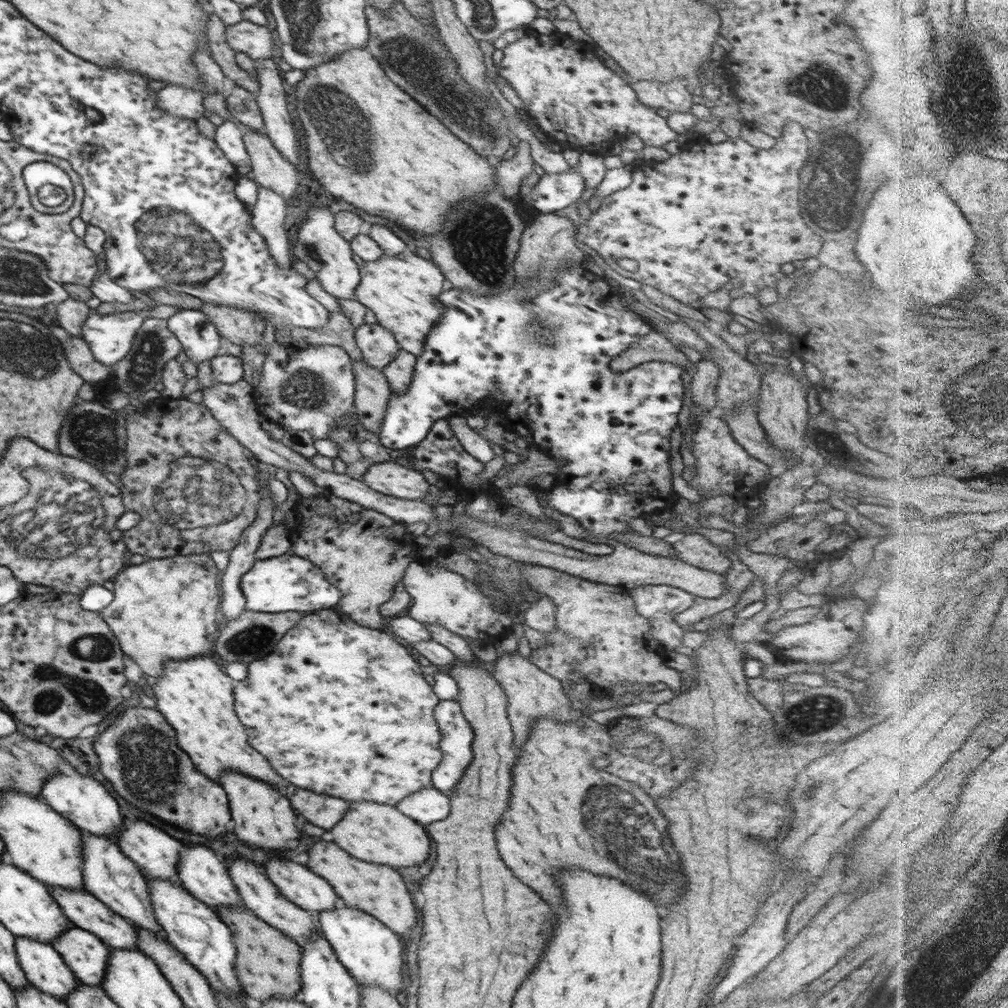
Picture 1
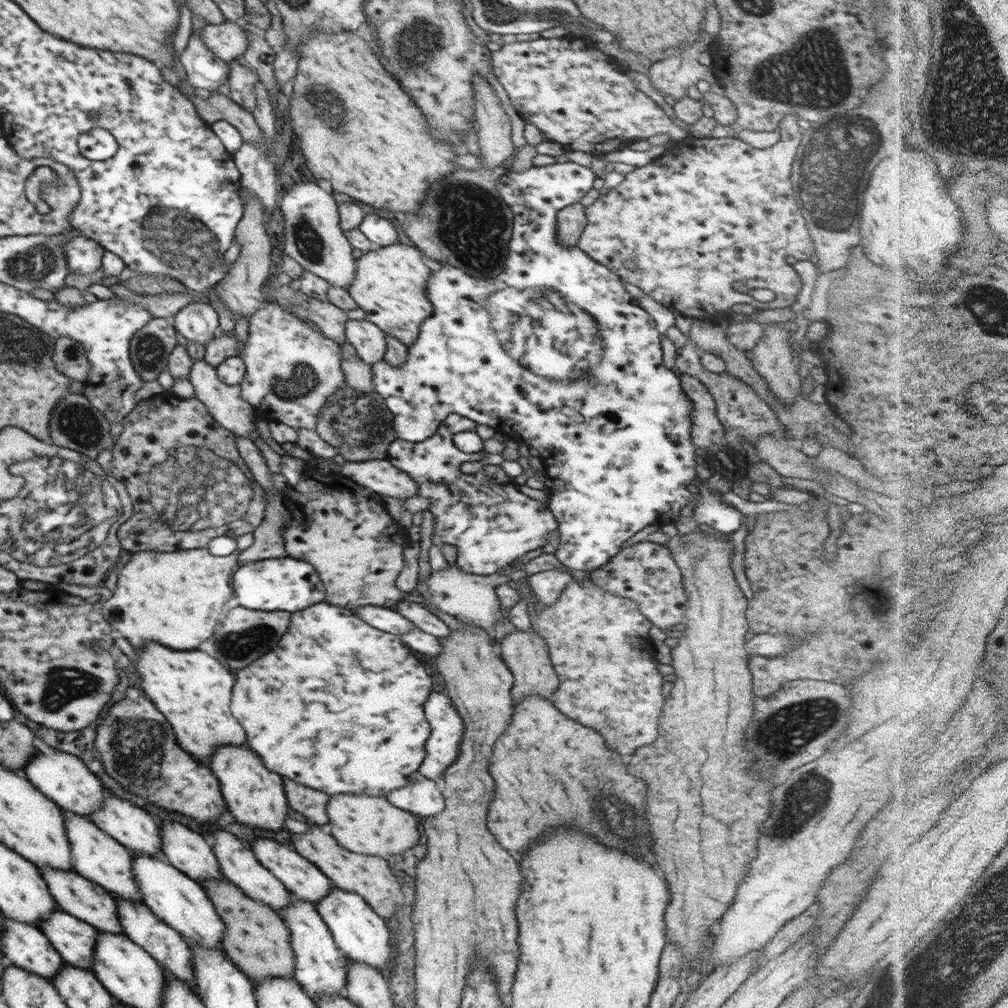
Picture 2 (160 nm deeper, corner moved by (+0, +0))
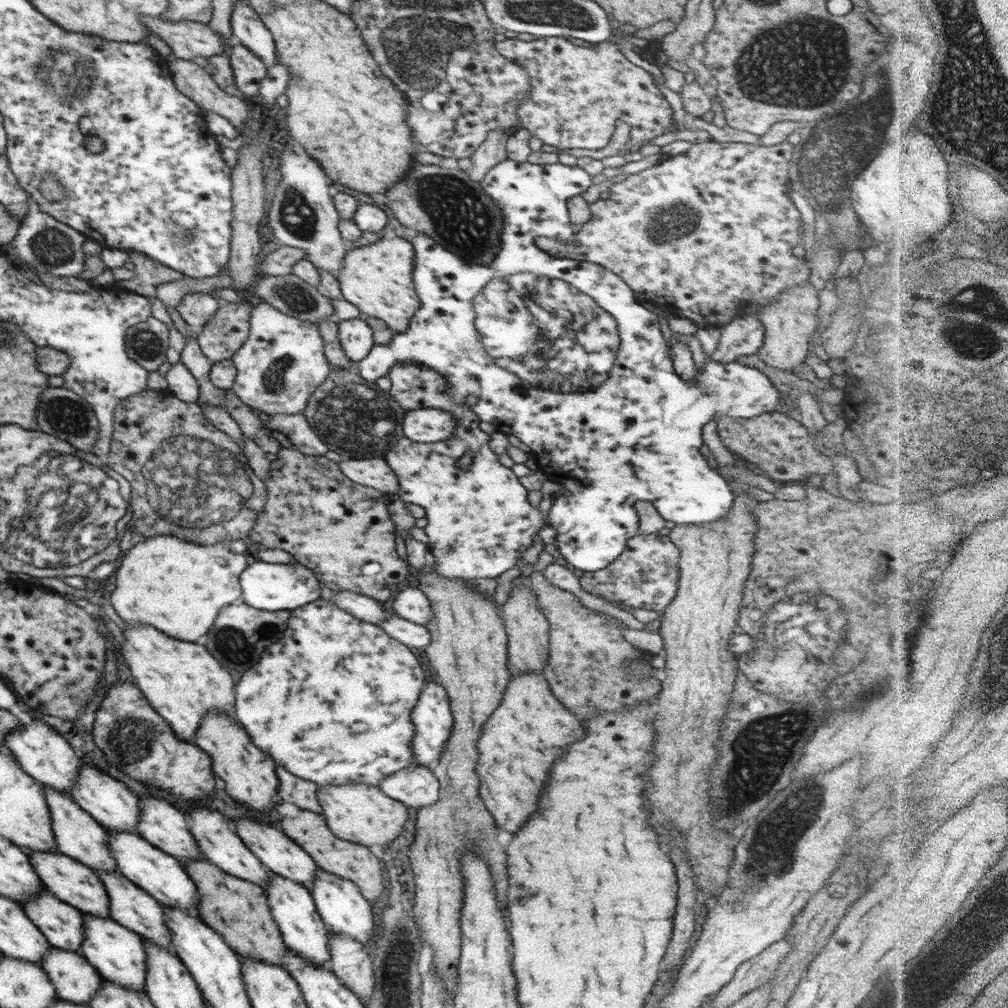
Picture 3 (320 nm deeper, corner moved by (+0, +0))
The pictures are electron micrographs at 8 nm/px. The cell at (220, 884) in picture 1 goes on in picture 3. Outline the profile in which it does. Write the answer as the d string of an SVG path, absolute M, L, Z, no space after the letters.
M150 794L140 797L140 799L139 821L136 825L137 834L145 838L156 848L177 858L182 864L186 864L189 860L204 859L196 839L190 832L187 815L174 808L170 802L154 798Z

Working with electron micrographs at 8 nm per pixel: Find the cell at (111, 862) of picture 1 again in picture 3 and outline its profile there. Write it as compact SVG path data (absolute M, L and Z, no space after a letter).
M43 786L43 793L50 811L51 827L57 851L71 856L79 863L90 867L94 872L100 869L106 872L114 871L122 875L116 868L114 857L111 855L106 829L70 796L66 796L63 792L49 786Z

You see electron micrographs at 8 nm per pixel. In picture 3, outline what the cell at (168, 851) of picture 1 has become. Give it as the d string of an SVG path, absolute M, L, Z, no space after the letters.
M82 763L77 779L69 790L69 796L105 829L137 834L136 825L139 821L141 799L126 787L124 781L105 774L94 764Z

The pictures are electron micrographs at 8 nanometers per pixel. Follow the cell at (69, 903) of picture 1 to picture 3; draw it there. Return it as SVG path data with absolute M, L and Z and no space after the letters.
M27 851L30 864L34 867L39 879L44 886L62 902L72 904L74 908L92 914L92 916L110 917L109 916L109 896L106 892L103 882L99 879L94 870L85 864L79 863L78 860L71 856L56 852L38 852Z

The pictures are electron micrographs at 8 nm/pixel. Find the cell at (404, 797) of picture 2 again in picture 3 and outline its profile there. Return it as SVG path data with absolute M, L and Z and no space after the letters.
M414 762L404 770L384 777L379 782L380 790L407 807L419 810L433 805L439 799L439 780L432 769L426 767Z

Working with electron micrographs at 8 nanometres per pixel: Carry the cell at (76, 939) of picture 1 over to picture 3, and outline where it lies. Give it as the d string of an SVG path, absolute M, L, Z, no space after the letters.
M42 889L36 900L24 903L26 916L42 931L52 947L80 952L83 939L82 914Z

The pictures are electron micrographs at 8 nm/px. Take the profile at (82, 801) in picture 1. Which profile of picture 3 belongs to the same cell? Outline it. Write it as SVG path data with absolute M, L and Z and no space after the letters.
M32 719L28 725L20 725L4 737L5 749L12 753L20 768L43 786L49 786L69 796L69 790L75 783L78 771L84 762L76 756L70 743L47 722Z

